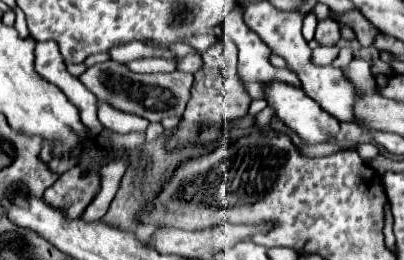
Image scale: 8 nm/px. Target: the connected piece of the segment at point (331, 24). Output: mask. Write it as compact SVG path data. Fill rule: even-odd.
M334 18L318 20L316 40L318 40L322 46L334 46L334 44L340 40L340 24L338 24Z

